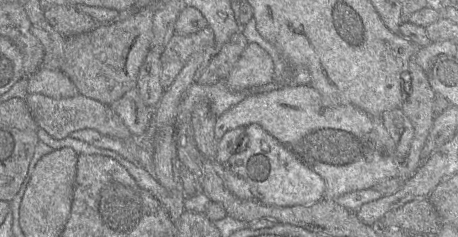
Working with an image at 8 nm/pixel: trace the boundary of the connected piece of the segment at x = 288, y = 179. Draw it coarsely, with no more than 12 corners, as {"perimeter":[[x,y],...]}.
{"perimeter":[[259,124],[224,165],[239,199],[280,207],[325,197],[322,177]]}

